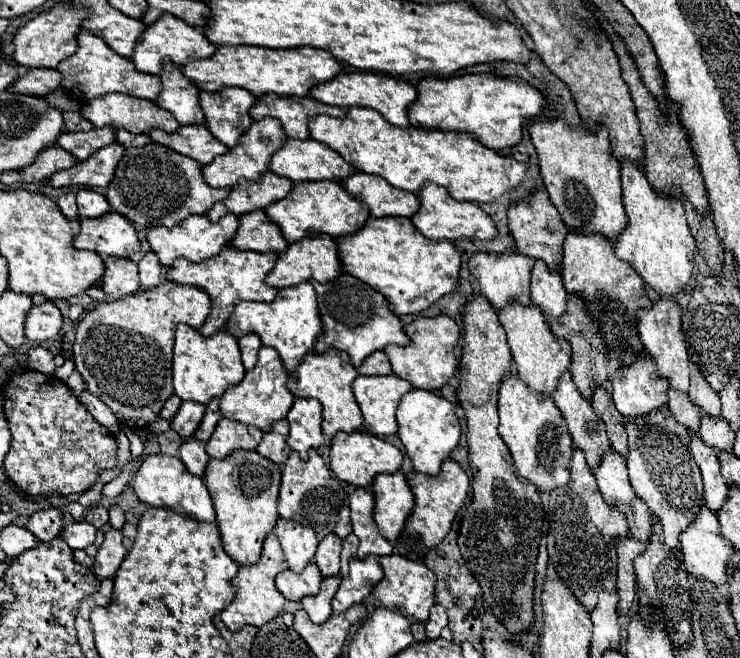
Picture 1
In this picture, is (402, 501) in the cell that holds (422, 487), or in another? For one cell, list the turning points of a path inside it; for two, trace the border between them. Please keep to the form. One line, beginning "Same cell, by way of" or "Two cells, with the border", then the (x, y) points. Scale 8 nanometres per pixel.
Two cells, with the border (404, 529), (404, 524), (406, 524), (406, 520), (408, 520), (408, 516), (412, 513), (412, 508), (415, 504), (415, 496), (412, 494), (406, 476)

